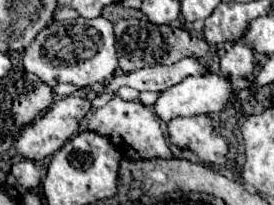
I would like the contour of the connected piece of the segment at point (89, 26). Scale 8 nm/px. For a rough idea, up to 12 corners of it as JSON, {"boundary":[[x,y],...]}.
{"boundary":[[104,17],[56,21],[24,67],[52,87],[94,87],[118,69]]}

